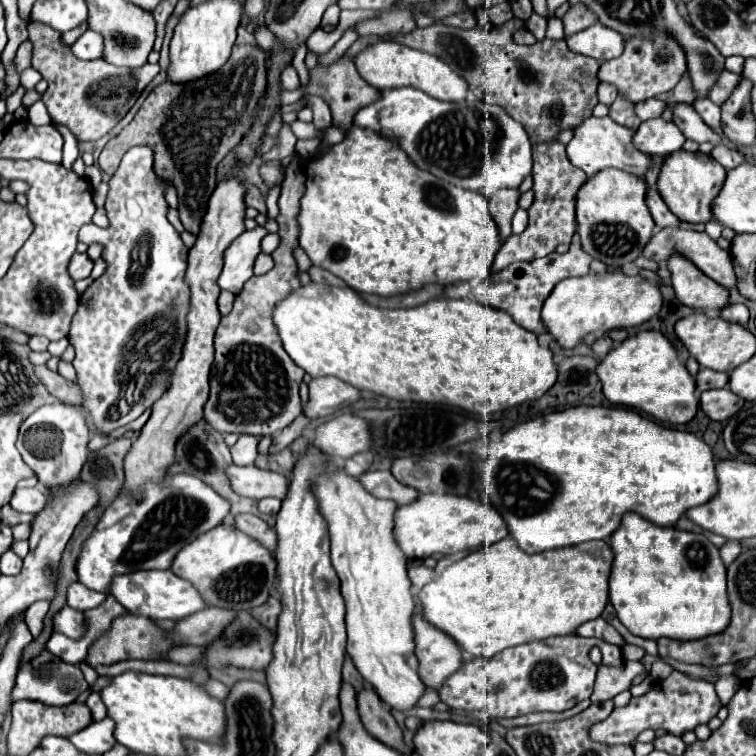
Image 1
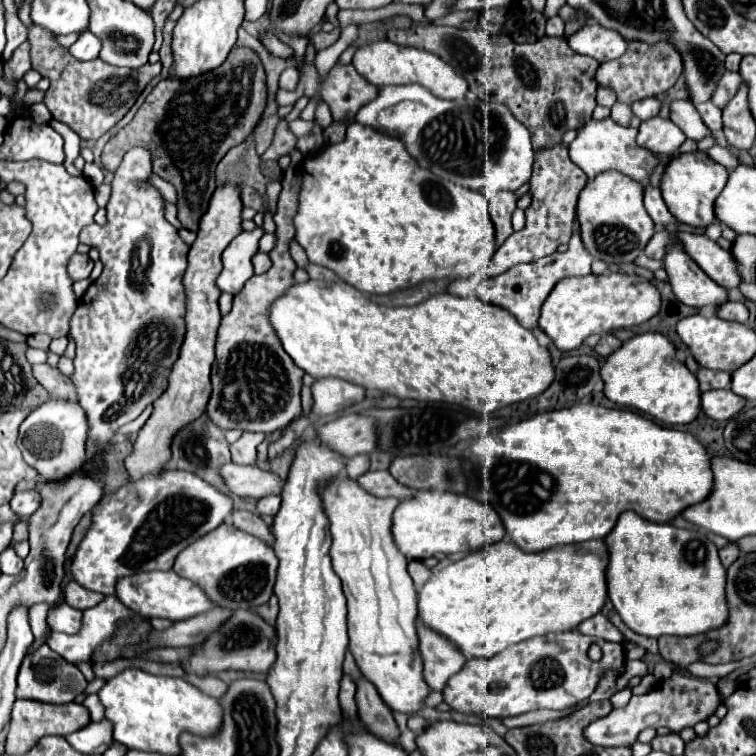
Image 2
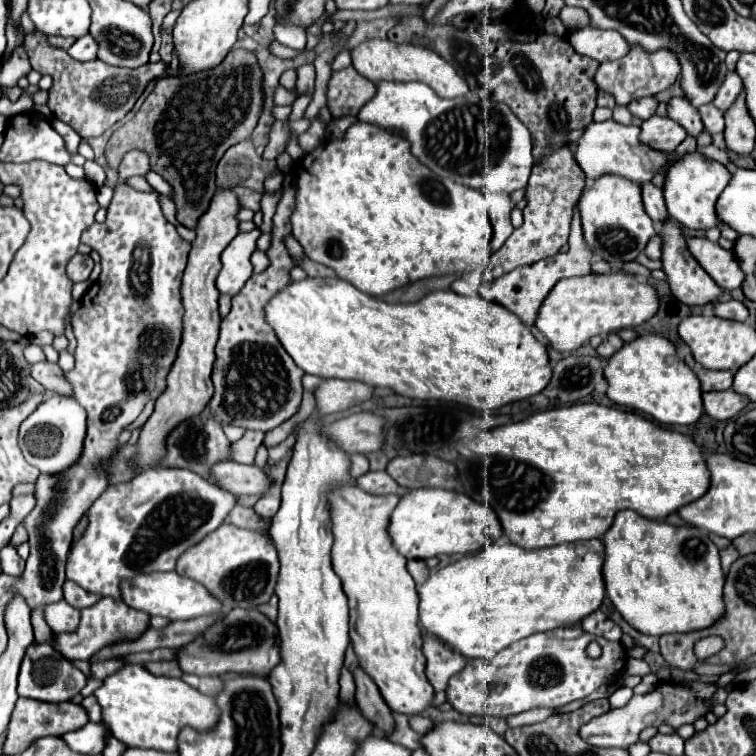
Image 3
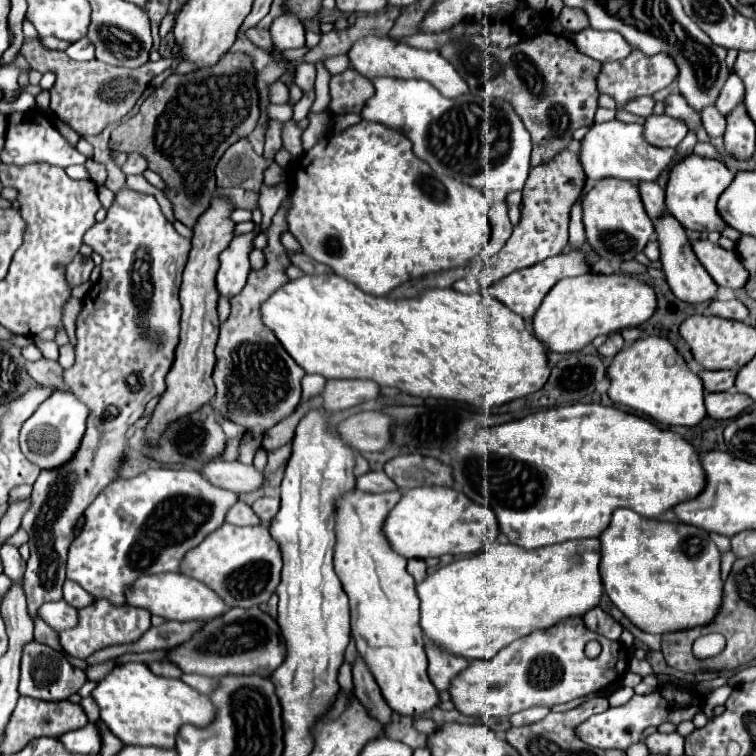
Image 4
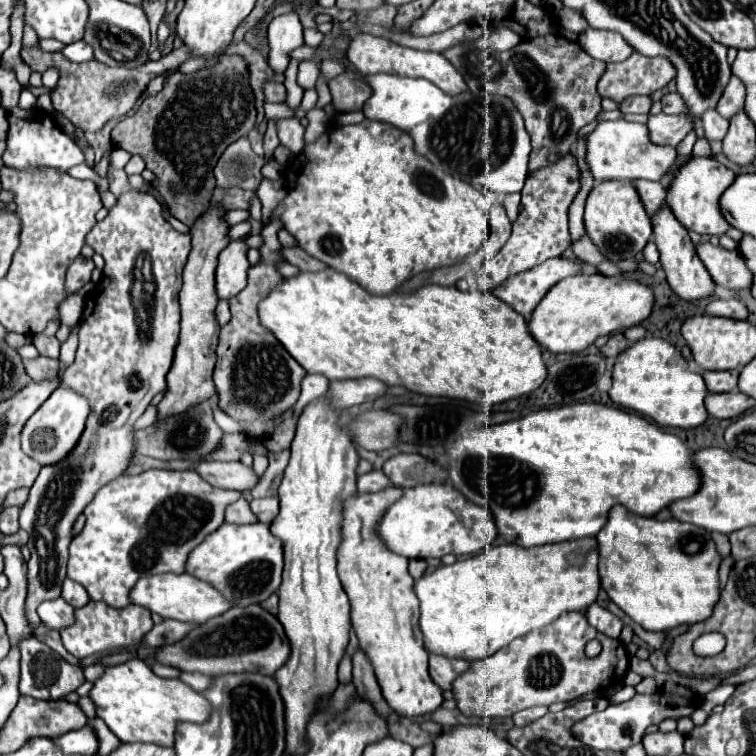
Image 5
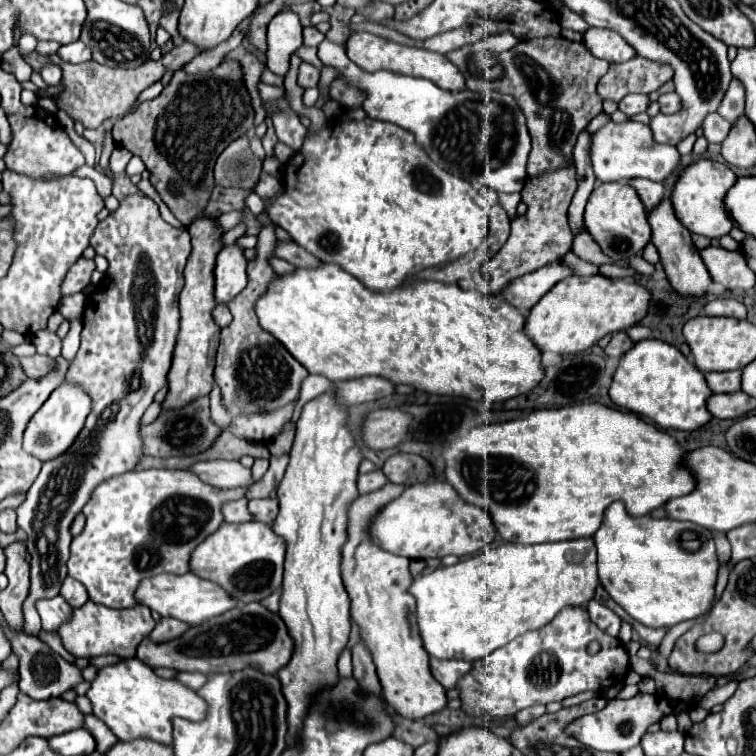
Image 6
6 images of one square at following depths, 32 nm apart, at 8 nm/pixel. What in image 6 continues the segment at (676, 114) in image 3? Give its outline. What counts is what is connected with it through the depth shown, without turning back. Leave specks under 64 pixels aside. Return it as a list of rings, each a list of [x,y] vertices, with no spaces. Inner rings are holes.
[[[668,92],[668,94],[662,94],[658,98],[658,104],[660,104],[660,112],[662,114],[674,114],[680,110],[680,98],[676,92]]]

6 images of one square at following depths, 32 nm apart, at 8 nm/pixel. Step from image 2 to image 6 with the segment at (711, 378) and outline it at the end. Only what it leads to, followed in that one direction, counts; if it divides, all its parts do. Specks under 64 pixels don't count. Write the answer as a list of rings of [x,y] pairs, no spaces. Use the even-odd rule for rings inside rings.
[[[742,370],[736,372],[708,372],[706,374],[708,386],[714,394],[718,392],[738,392],[742,382]]]

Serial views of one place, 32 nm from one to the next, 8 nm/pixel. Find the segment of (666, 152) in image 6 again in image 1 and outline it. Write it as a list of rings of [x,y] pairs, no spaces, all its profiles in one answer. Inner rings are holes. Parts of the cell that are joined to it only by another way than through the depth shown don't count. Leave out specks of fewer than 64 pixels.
[[[590,116],[584,120],[584,124],[580,124],[580,128],[574,128],[574,138],[566,146],[566,154],[574,166],[578,166],[586,172],[586,176],[594,176],[596,172],[600,172],[604,168],[620,168],[628,174],[644,178],[648,168],[652,166],[652,156],[640,152],[632,144],[632,134],[636,134],[636,130],[624,128],[608,116],[604,116],[604,118]]]

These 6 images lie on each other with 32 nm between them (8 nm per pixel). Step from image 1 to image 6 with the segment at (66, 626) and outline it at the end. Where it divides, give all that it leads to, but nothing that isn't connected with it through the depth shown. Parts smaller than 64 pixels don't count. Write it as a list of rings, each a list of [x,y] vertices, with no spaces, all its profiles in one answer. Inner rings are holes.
[[[62,596],[36,600],[36,610],[42,618],[42,630],[44,632],[54,632],[72,614],[72,608],[68,606],[68,602]]]

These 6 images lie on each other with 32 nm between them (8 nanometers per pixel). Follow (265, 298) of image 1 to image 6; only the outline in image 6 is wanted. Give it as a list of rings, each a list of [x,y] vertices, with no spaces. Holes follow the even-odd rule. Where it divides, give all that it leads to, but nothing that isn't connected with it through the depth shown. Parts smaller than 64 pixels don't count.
[[[270,226],[262,228],[258,234],[256,258],[248,262],[248,286],[232,300],[232,304],[228,304],[234,320],[230,326],[222,328],[220,334],[214,380],[220,384],[222,402],[232,414],[266,412],[272,408],[286,406],[298,396],[300,384],[308,376],[308,370],[302,364],[298,364],[278,340],[274,340],[268,332],[260,328],[258,318],[254,314],[254,302],[260,294],[264,294],[268,282],[274,278],[274,270],[268,264],[268,258],[274,254],[274,244],[274,230]]]

